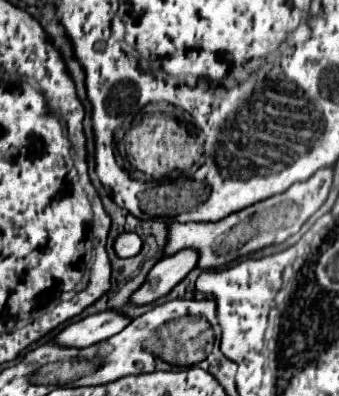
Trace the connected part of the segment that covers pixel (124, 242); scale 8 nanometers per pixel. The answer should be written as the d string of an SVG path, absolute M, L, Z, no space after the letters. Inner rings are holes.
M122 232L114 240L114 252L120 258L134 256L134 254L140 252L140 248L142 248L142 240L140 240L140 236L136 232Z

